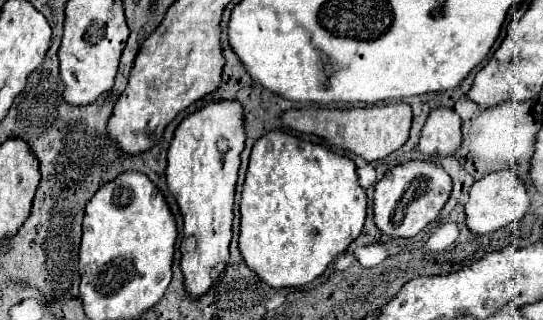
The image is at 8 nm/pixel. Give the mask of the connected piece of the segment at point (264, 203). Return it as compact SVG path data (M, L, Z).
M281 130L261 136L251 152L243 196L241 196L241 236L243 260L271 288L303 286L325 272L325 268L361 234L365 222L367 194L359 186L355 162L327 150L321 144L301 140Z

